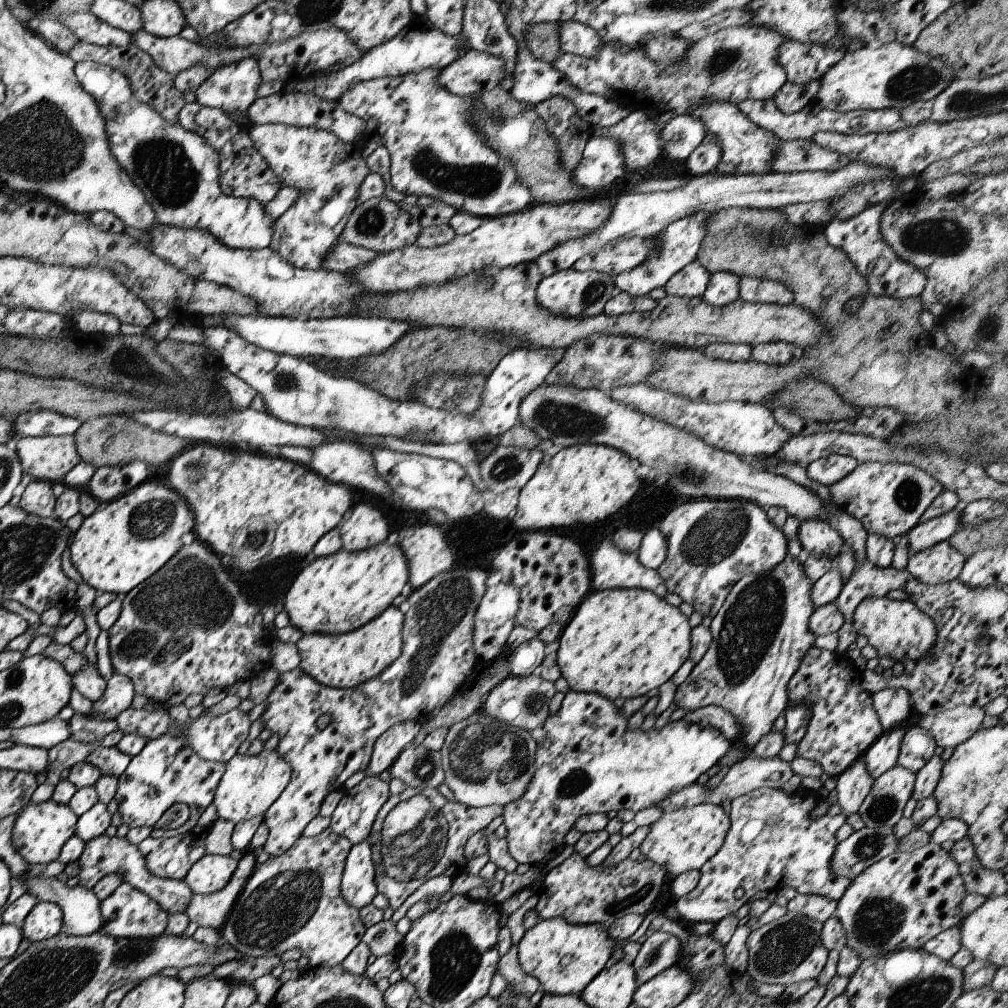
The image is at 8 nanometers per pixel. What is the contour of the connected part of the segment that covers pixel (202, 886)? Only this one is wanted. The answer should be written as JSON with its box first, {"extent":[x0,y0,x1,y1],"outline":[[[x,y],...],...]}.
{"extent":[183,855,238,894],"outline":[[[208,855],[196,862],[183,879],[192,893],[211,894],[222,890],[238,865],[232,856]]]}

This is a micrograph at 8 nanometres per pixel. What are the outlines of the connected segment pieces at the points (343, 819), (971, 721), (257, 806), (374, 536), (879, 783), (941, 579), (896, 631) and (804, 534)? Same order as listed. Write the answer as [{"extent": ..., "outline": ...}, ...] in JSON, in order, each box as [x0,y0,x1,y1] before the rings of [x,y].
[{"extent":[329,775,389,845],"outline":[[[367,775],[360,784],[345,791],[331,816],[329,828],[352,845],[366,841],[380,808],[389,797],[389,782]]]},{"extent":[918,705,985,749],"outline":[[[961,705],[935,716],[923,716],[918,725],[928,730],[944,749],[956,748],[982,727],[985,711],[981,707]]]},{"extent":[213,749,291,823],"outline":[[[264,749],[258,755],[236,754],[225,764],[225,772],[215,789],[213,804],[219,819],[240,823],[266,813],[290,783],[291,765],[276,751]]]},{"extent":[340,502,394,551],"outline":[[[360,502],[352,506],[350,518],[340,528],[341,542],[346,551],[364,551],[394,536],[378,508]]]},{"extent":[858,764,916,828],"outline":[[[896,764],[874,780],[858,814],[867,828],[894,827],[913,794],[916,776]]]},{"extent":[906,540,966,585],"outline":[[[949,540],[909,554],[906,569],[919,582],[938,585],[959,579],[966,558],[957,552]]]},{"extent":[853,596,937,662],"outline":[[[887,596],[867,597],[853,615],[853,628],[858,635],[868,638],[878,658],[890,656],[898,662],[911,658],[915,662],[932,648],[937,634],[934,622],[910,600],[890,600]]]},{"extent":[797,519,843,558],"outline":[[[822,519],[802,521],[797,538],[804,549],[804,556],[828,555],[836,558],[843,548],[840,534]]]}]

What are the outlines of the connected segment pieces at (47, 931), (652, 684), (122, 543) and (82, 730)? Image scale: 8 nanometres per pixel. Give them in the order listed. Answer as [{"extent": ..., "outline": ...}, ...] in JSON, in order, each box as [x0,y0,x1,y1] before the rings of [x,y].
[{"extent":[21,902,63,943],"outline":[[[38,902],[21,927],[23,937],[32,943],[57,936],[63,926],[63,913],[55,903]]]},{"extent":[555,588,692,702],"outline":[[[626,588],[592,590],[577,607],[555,643],[558,667],[571,691],[595,693],[612,702],[619,697],[640,697],[671,680],[688,660],[692,649],[692,630],[689,618],[682,614],[680,608],[670,606],[665,598],[659,598],[651,591]]]},{"extent":[68,481,194,596],"outline":[[[145,481],[130,493],[115,500],[100,504],[99,508],[85,518],[80,529],[75,532],[74,540],[68,551],[72,565],[80,574],[82,581],[98,593],[111,593],[124,596],[138,584],[145,582],[151,575],[161,570],[174,554],[183,546],[182,536],[193,531],[194,516],[183,497],[173,489]]]},{"extent":[69,713,119,745],"outline":[[[75,713],[69,720],[71,736],[70,739],[82,742],[82,744],[100,745],[101,741],[114,730],[119,729],[117,720],[109,719],[98,721],[88,715]]]}]

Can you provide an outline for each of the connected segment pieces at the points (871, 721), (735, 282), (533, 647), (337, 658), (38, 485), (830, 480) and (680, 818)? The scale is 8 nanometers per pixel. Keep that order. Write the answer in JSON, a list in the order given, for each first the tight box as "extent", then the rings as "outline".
[{"extent":[788,647,884,778],"outline":[[[813,647],[806,652],[801,666],[788,684],[789,706],[806,703],[811,706],[814,716],[805,738],[798,743],[797,756],[818,762],[830,777],[837,778],[850,764],[862,758],[884,732],[873,706],[873,695],[865,690],[863,683],[864,672],[856,669],[854,662],[845,654]]]},{"extent":[702,271,739,307],"outline":[[[728,271],[712,274],[702,300],[712,307],[729,306],[738,301],[739,277]]]},{"extent":[507,637,550,677],"outline":[[[537,637],[521,643],[507,654],[509,673],[518,677],[532,675],[544,661],[550,648]]]},{"extent":[296,605,404,689],"outline":[[[391,605],[371,622],[348,633],[304,633],[296,644],[302,659],[299,668],[326,687],[348,689],[361,686],[378,677],[401,654],[404,620],[404,608]]]},{"extent":[19,480,55,517],"outline":[[[33,480],[22,494],[19,508],[39,517],[55,517],[54,484],[44,480]]]},{"extent":[807,453,858,487],"outline":[[[830,453],[819,460],[813,461],[807,468],[810,481],[830,487],[851,474],[858,466],[858,462],[850,456]]]},{"extent":[639,803,730,877],"outline":[[[703,803],[694,807],[683,807],[670,813],[664,812],[663,816],[652,824],[650,833],[639,848],[648,861],[664,868],[672,876],[678,877],[692,870],[700,871],[702,866],[720,851],[730,828],[730,818],[726,816],[721,805]]]}]

